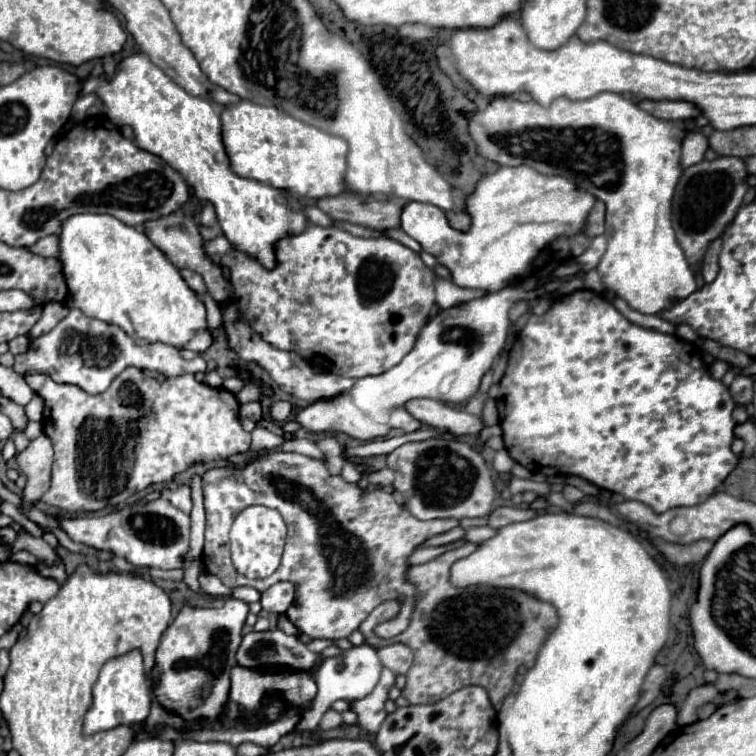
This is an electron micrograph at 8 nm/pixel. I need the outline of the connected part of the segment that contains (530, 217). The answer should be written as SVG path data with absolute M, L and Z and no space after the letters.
M527 165L499 167L495 173L483 175L473 193L467 195L465 211L471 217L467 231L453 229L443 209L417 201L409 201L403 207L401 229L413 237L423 251L431 253L439 265L451 271L455 285L491 293L527 273L531 263L545 253L555 239L583 233L595 203L595 195L583 191L563 175L543 175L535 169L527 169Z

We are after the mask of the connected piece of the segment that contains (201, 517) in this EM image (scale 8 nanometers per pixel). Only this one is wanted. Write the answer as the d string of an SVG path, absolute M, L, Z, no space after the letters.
M201 477L191 479L191 491L193 491L193 511L191 511L191 553L187 555L187 561L197 557L203 549L203 533L205 533L205 509L203 509L203 491L201 491Z

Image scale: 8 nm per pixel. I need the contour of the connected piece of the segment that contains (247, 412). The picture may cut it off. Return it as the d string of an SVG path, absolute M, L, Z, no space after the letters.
M253 401L253 403L245 403L241 405L241 417L249 417L251 421L259 421L262 418L263 409L259 401Z

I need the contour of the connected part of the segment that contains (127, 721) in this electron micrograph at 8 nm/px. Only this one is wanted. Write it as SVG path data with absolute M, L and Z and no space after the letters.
M131 651L123 657L115 657L103 665L99 673L99 681L93 689L93 707L85 717L85 733L107 731L117 725L141 725L151 709L151 685L143 671L143 657L139 651Z

